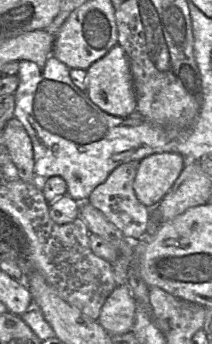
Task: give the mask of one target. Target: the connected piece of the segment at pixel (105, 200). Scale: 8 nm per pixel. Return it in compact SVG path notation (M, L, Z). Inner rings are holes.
M130 161L119 165L103 183L91 192L87 200L131 241L143 239L152 227L150 224L151 210L137 199L133 189L138 164L139 161Z

